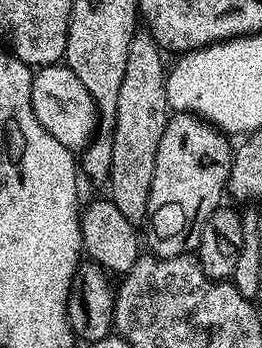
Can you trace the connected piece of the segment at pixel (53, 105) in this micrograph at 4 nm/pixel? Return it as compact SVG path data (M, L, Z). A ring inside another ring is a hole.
M67 64L46 65L35 71L32 80L32 107L42 128L46 128L46 132L50 132L50 136L54 136L54 140L58 140L58 144L62 144L67 150L83 151L97 133L96 102L82 84L82 80L74 76Z

